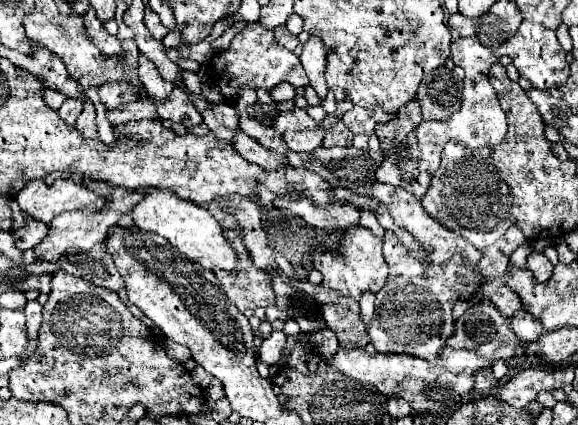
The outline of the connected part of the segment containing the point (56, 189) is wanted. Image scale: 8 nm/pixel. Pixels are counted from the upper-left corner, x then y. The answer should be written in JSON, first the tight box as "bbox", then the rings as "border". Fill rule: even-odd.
{"bbox":[17,178,103,224],"border":[[[57,178],[53,186],[47,186],[43,180],[31,180],[17,194],[17,202],[31,218],[45,224],[51,224],[51,220],[61,212],[69,212],[83,206],[101,208],[103,204],[99,196],[95,196],[81,184],[61,178]]]}

